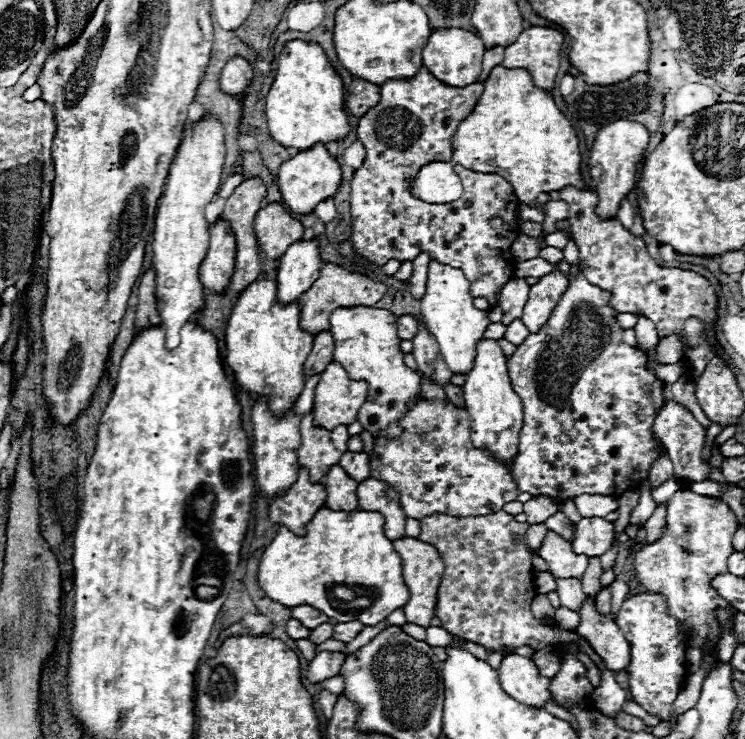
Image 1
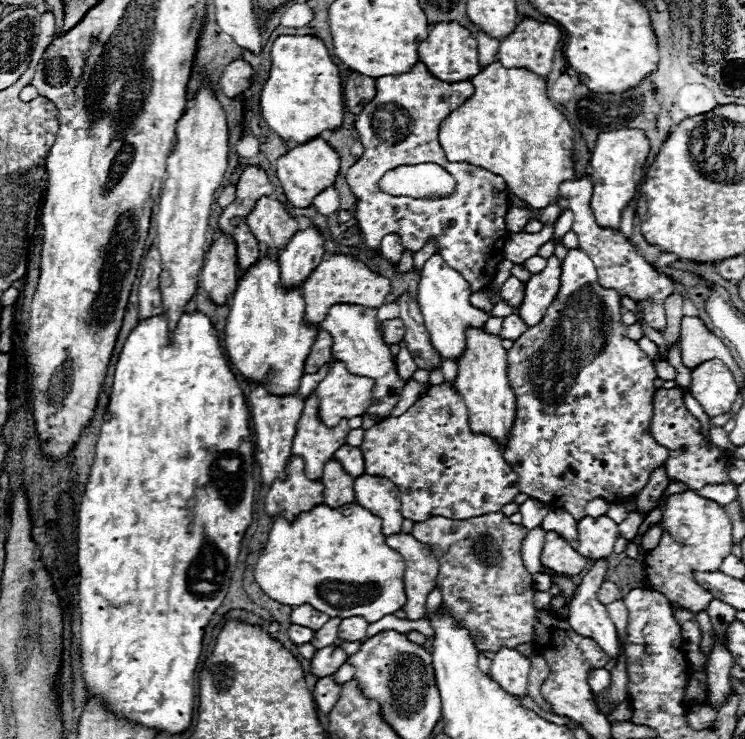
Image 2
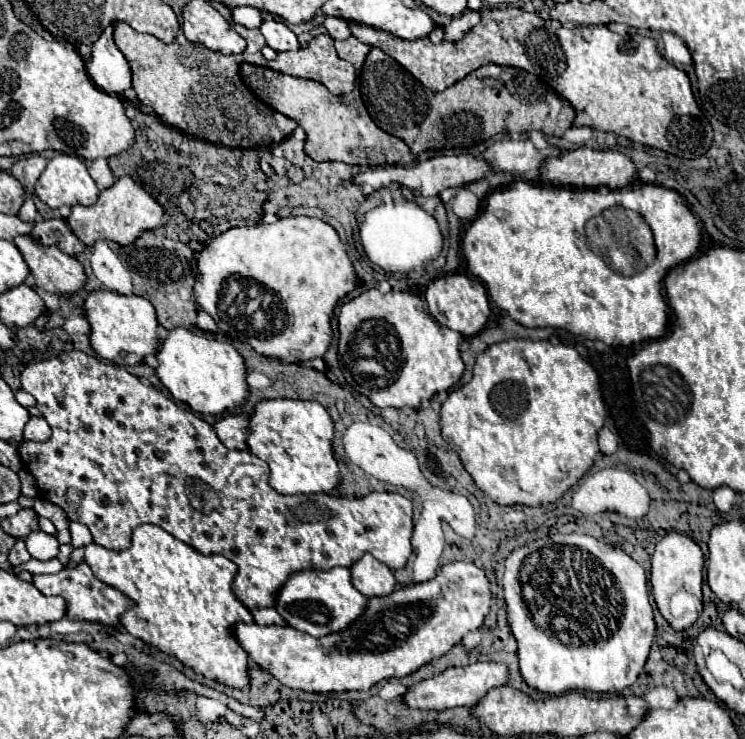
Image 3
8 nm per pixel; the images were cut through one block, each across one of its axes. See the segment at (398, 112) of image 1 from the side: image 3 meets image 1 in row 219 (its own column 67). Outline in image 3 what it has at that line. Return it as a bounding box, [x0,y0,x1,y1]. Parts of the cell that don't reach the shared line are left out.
[18,350,414,610]

